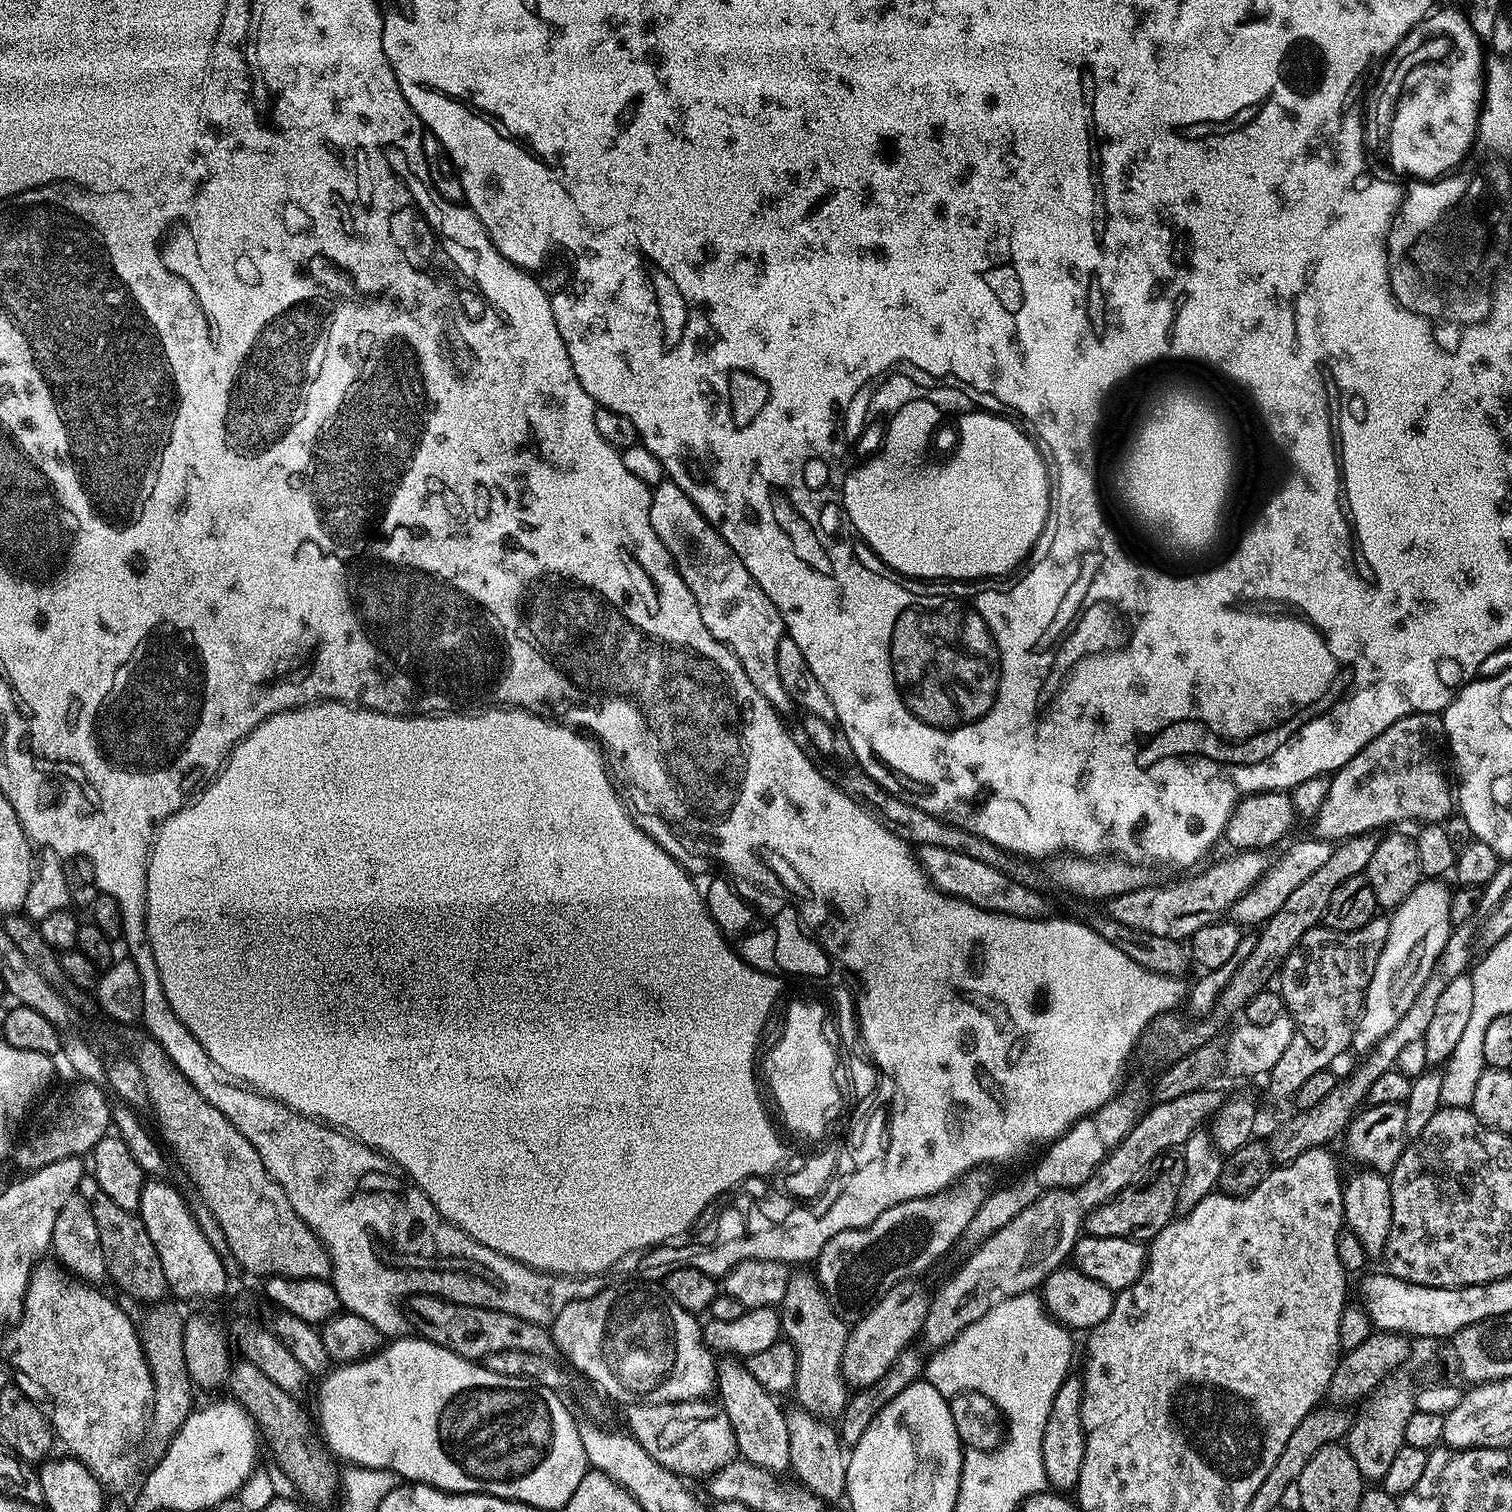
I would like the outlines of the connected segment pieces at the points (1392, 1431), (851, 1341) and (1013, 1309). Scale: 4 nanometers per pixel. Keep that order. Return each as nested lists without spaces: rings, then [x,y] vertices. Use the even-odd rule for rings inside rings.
[[[1411,1391],[1383,1392],[1373,1395],[1363,1403],[1364,1409],[1355,1413],[1346,1437],[1348,1452],[1368,1482],[1383,1481],[1386,1469],[1392,1465],[1398,1450],[1402,1450],[1406,1438],[1406,1422],[1410,1422],[1410,1414],[1414,1411]]]
[[[913,1278],[892,1287],[851,1327],[840,1367],[847,1383],[858,1382],[859,1387],[871,1387],[886,1374],[886,1370],[897,1360],[898,1354],[904,1352],[914,1342],[912,1340],[921,1335],[926,1314],[929,1313],[931,1295],[918,1283],[920,1282]]]
[[[1036,1294],[1015,1296],[1006,1302],[1002,1302],[999,1308],[991,1308],[978,1322],[966,1326],[954,1340],[935,1349],[934,1354],[927,1357],[924,1365],[923,1379],[930,1386],[939,1388],[944,1395],[951,1398],[959,1392],[977,1392],[990,1402],[998,1406],[1001,1413],[1007,1408],[1036,1408],[1036,1406],[1048,1406],[1054,1402],[1054,1394],[1062,1386],[1062,1382],[1068,1375],[1072,1364],[1072,1336],[1073,1333],[1063,1324],[1057,1324],[1047,1312],[1041,1297]]]

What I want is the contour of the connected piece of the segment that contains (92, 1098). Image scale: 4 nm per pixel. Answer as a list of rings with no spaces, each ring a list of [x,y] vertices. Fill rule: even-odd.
[[[76,1082],[69,1092],[64,1092],[61,1096],[49,1095],[39,1105],[41,1108],[35,1109],[36,1117],[34,1112],[31,1117],[32,1125],[28,1128],[28,1137],[21,1144],[19,1141],[15,1145],[14,1160],[17,1160],[24,1170],[31,1170],[50,1166],[50,1162],[58,1162],[62,1158],[87,1157],[95,1144],[103,1136],[109,1135],[113,1127],[113,1105],[108,1104],[107,1095],[109,1096],[109,1093],[101,1085],[87,1082]]]

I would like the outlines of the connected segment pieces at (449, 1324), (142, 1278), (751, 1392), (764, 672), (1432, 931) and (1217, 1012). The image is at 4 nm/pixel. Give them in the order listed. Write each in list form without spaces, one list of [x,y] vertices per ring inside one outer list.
[[[410,1296],[406,1300],[406,1312],[407,1315],[408,1312],[412,1315],[412,1324],[420,1331],[417,1333],[423,1339],[458,1354],[464,1360],[480,1362],[483,1361],[484,1356],[498,1352],[498,1350],[526,1350],[526,1354],[538,1354],[550,1361],[555,1361],[558,1356],[556,1342],[551,1331],[545,1325],[528,1322],[526,1318],[518,1318],[514,1314],[506,1314],[502,1310],[455,1304],[449,1300],[443,1300],[441,1296]]]
[[[85,1174],[80,1179],[78,1192],[94,1214],[94,1226],[98,1226],[98,1238],[102,1242],[102,1254],[106,1258],[107,1279],[113,1280],[126,1295],[133,1296],[136,1300],[159,1301],[166,1292],[162,1266],[158,1262],[158,1250],[154,1250],[154,1242],[150,1242],[150,1234],[146,1234],[146,1226],[139,1215],[117,1206],[90,1174]]]
[[[724,1354],[716,1360],[716,1386],[715,1391],[720,1392],[718,1403],[723,1408],[724,1413],[730,1418],[730,1424],[734,1430],[736,1438],[736,1451],[743,1459],[748,1460],[754,1465],[760,1465],[777,1474],[784,1474],[790,1468],[790,1434],[786,1434],[786,1412],[780,1409],[780,1404],[773,1393],[768,1392],[750,1374],[747,1363],[739,1356]]]
[[[667,478],[652,489],[650,526],[654,526],[654,534],[658,534],[658,538],[666,546],[668,553],[672,555],[678,574],[682,574],[682,582],[686,582],[690,594],[694,594],[694,598],[698,602],[698,614],[702,614],[702,622],[706,622],[706,630],[710,630],[710,634],[714,634],[714,638],[718,638],[723,644],[728,645],[729,650],[742,662],[742,670],[746,670],[746,678],[750,678],[750,682],[754,682],[758,694],[762,694],[762,698],[766,698],[766,702],[770,702],[770,706],[775,712],[787,714],[788,711],[793,711],[794,705],[790,694],[786,694],[786,686],[782,686],[782,678],[778,678],[776,669],[778,642],[786,635],[784,623],[774,602],[770,602],[770,598],[766,598],[762,586],[758,586],[758,582],[752,577],[750,570],[746,570],[746,566],[742,566],[742,558],[738,554],[734,554],[734,550],[730,550],[728,543],[716,533],[716,525],[711,524],[696,509],[691,498],[674,481]]]
[[[1423,879],[1389,915],[1386,944],[1378,956],[1374,977],[1364,995],[1364,1009],[1352,1035],[1352,1048],[1367,1050],[1384,1038],[1406,1014],[1430,976],[1454,925],[1450,922],[1451,889],[1441,879]]]
[[[1363,832],[1363,834],[1361,834],[1360,836],[1352,836],[1349,838],[1349,840],[1339,841],[1339,843],[1337,843],[1335,847],[1333,847],[1332,853],[1330,854],[1330,858],[1326,858],[1326,862],[1323,863],[1323,865],[1319,867],[1318,870],[1314,870],[1314,874],[1310,874],[1310,878],[1306,878],[1306,882],[1301,882],[1301,884],[1299,884],[1299,886],[1297,886],[1295,890],[1290,893],[1290,898],[1286,898],[1286,902],[1282,902],[1282,910],[1278,910],[1278,914],[1274,914],[1271,918],[1264,921],[1257,935],[1257,946],[1255,946],[1254,950],[1251,951],[1250,956],[1246,958],[1246,960],[1242,962],[1240,966],[1238,966],[1238,970],[1234,972],[1234,976],[1230,978],[1229,982],[1227,982],[1225,988],[1222,990],[1220,996],[1217,998],[1216,1004],[1213,1005],[1211,1011],[1208,1012],[1207,1015],[1205,1015],[1203,1018],[1196,1018],[1200,1020],[1187,1020],[1187,1018],[1184,1017],[1182,1013],[1180,1013],[1180,1010],[1173,1010],[1170,1012],[1161,1012],[1159,1016],[1155,1016],[1151,1021],[1149,1021],[1147,1027],[1144,1028],[1138,1039],[1138,1051],[1140,1050],[1141,1054],[1144,1055],[1145,1058],[1148,1059],[1154,1067],[1156,1067],[1156,1070],[1163,1069],[1169,1064],[1178,1062],[1178,1058],[1182,1058],[1186,1054],[1190,1054],[1191,1052],[1193,1052],[1195,1048],[1201,1048],[1203,1044],[1209,1043],[1209,1041],[1211,1041],[1213,1037],[1215,1037],[1212,1035],[1214,1035],[1215,1032],[1218,1031],[1219,1028],[1222,1027],[1223,1024],[1231,1018],[1231,1016],[1239,1017],[1241,1013],[1243,1013],[1245,1006],[1250,1002],[1250,998],[1254,998],[1254,994],[1263,992],[1269,987],[1268,976],[1275,977],[1277,975],[1280,965],[1283,964],[1284,959],[1286,959],[1290,954],[1290,950],[1294,950],[1294,946],[1298,946],[1298,942],[1302,938],[1302,934],[1306,934],[1311,928],[1317,927],[1317,925],[1319,925],[1321,921],[1323,921],[1324,915],[1326,914],[1326,906],[1330,906],[1330,898],[1332,895],[1334,895],[1334,890],[1338,890],[1338,886],[1342,886],[1342,882],[1346,882],[1346,878],[1354,878],[1355,876],[1359,876],[1361,875],[1361,873],[1363,873],[1363,870],[1370,862],[1370,858],[1374,854],[1374,850],[1378,846],[1378,842],[1380,841],[1380,839],[1381,837],[1379,835],[1373,834],[1372,832]]]

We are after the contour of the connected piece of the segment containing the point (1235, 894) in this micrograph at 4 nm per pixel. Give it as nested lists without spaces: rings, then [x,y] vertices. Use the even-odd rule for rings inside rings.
[[[1240,850],[1232,855],[1236,856],[1228,856],[1206,872],[1180,880],[1177,884],[1164,884],[1161,888],[1129,887],[1128,891],[1107,901],[1106,913],[1110,919],[1132,927],[1134,931],[1187,941],[1195,932],[1202,930],[1202,926],[1217,923],[1221,919],[1220,914],[1253,888],[1270,866],[1270,860],[1264,857],[1267,855],[1260,850]]]

